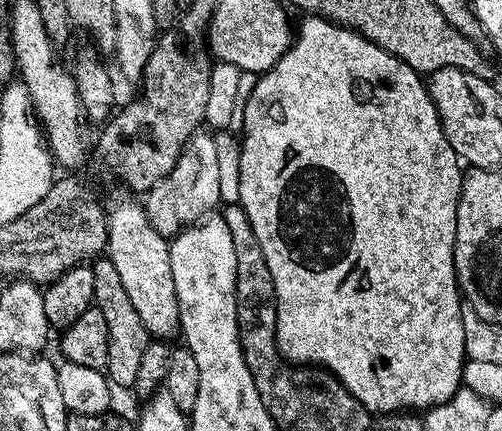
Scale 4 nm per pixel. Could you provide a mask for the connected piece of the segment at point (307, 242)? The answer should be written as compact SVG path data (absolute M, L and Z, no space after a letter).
M306 16L301 20L302 27L299 30L297 27L289 50L280 56L273 68L255 81L258 83L251 88L250 95L248 90L240 110L240 205L258 241L262 261L268 272L272 272L276 311L273 315L274 341L285 361L330 371L355 401L374 415L427 412L444 404L459 390L462 367L468 361L462 323L464 299L458 289L454 267L456 208L464 170L458 154L444 136L427 83L417 70L392 56L383 46L368 41L363 34L338 26L327 18Z

